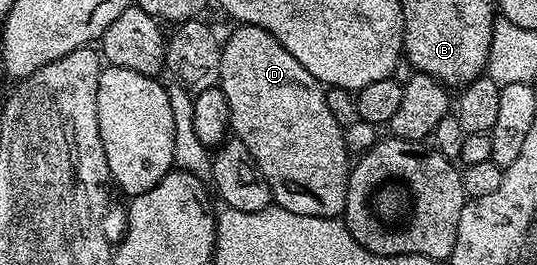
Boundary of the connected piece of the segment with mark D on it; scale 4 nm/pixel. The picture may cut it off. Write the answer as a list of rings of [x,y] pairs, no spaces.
[[[237,25],[232,29],[234,31],[230,33],[229,40],[225,39],[221,44],[221,64],[219,65],[219,73],[221,74],[219,88],[229,106],[229,125],[232,134],[240,143],[247,145],[251,157],[255,157],[255,161],[269,186],[272,202],[276,206],[287,209],[291,213],[299,213],[303,217],[338,218],[344,212],[345,202],[347,201],[351,156],[349,150],[345,147],[343,128],[337,124],[335,117],[331,117],[331,113],[327,109],[326,88],[318,83],[315,77],[311,77],[311,73],[307,73],[307,69],[303,69],[303,65],[299,65],[299,61],[295,61],[295,57],[291,57],[291,53],[287,53],[287,49],[283,49],[283,45],[279,45],[279,41],[275,41],[275,37],[271,37],[271,33],[267,33],[267,29],[246,27],[244,25]]]

